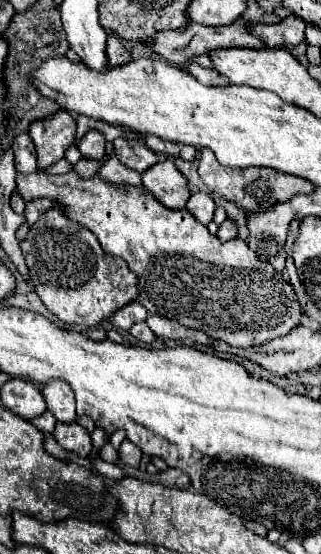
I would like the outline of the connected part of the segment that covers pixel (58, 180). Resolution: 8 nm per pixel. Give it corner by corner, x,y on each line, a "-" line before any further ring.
36,171
30,175
18,173
16,191
26,199
50,197
64,207
64,215
88,227
100,241
102,249
110,255
126,259
128,267
140,277
140,297
148,313
164,315
168,319
180,321
184,327
208,331
212,339
222,339
234,347
252,347
256,343
270,341
272,337
288,335
290,329
300,325
302,307
294,293
294,287
288,285
282,273
274,271
272,265
260,265
246,241
232,239
220,243
204,225
200,225
186,209
166,209
142,187
130,185
112,185
100,177
80,179
74,171
64,175
48,175

